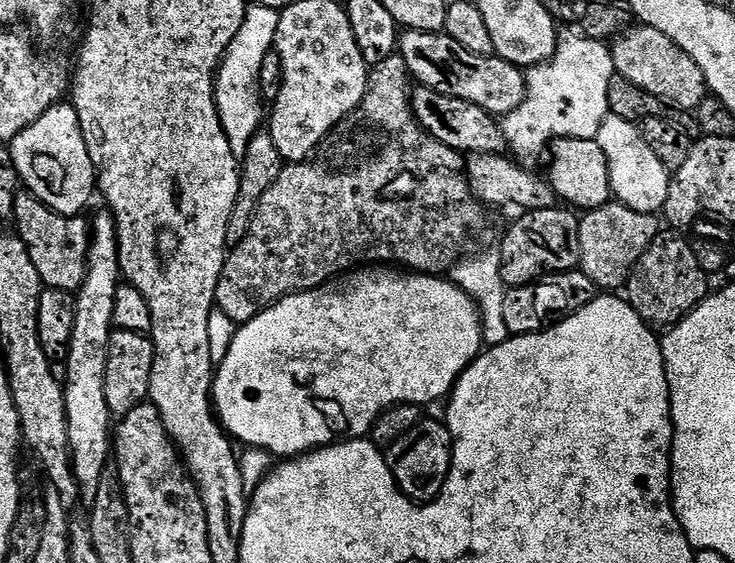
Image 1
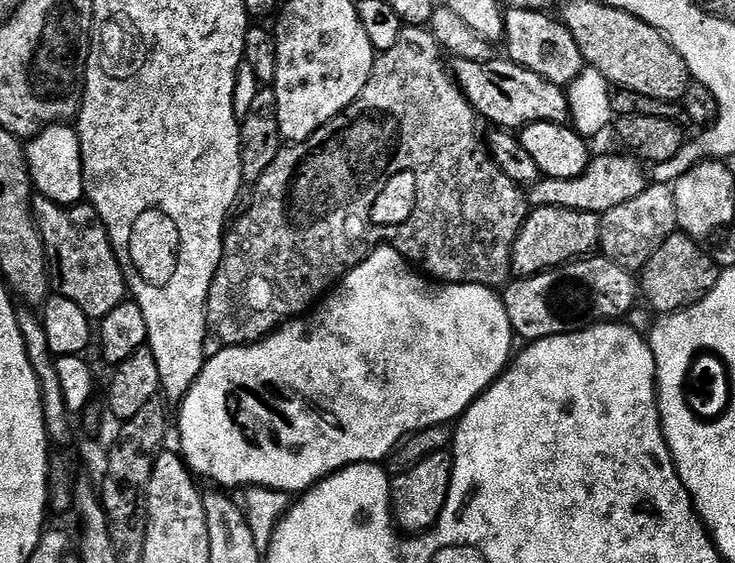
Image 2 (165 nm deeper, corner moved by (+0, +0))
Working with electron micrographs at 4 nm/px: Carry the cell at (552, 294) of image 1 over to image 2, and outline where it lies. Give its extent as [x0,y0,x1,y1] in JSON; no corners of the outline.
[502,254,638,342]

